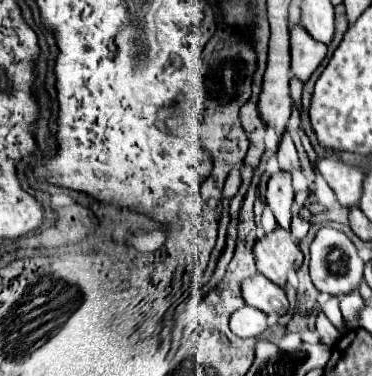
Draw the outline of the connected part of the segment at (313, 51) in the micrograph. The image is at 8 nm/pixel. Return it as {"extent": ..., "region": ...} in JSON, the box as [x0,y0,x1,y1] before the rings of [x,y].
{"extent":[291,22,325,82],"region":[[[291,22],[291,68],[297,78],[307,82],[325,54],[325,44],[319,44],[319,40],[311,40],[311,36],[307,36],[307,30],[299,22]]]}

